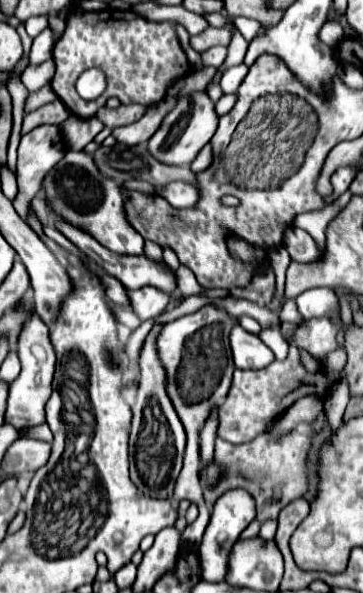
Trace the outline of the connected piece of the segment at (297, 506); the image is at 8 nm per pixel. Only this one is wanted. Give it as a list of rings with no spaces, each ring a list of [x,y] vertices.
[[[301,498],[301,500],[295,500],[289,506],[285,506],[283,512],[279,514],[279,528],[275,534],[275,542],[285,558],[285,570],[291,570],[291,564],[295,564],[291,548],[289,548],[289,538],[297,530],[297,526],[307,518],[309,508],[311,508],[309,502],[305,498]]]

